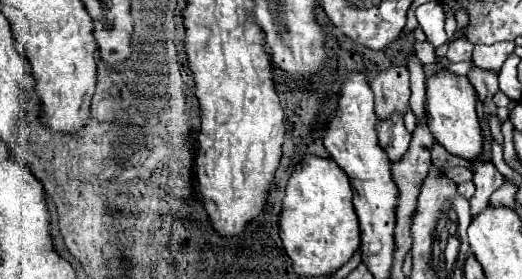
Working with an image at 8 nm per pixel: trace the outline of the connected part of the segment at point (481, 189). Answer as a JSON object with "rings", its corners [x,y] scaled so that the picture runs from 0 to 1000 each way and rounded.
{"rings":[[[920,566],[908,573],[904,588],[912,595],[908,631],[904,631],[904,652],[912,667],[912,688],[900,710],[900,767],[908,781],[908,774],[916,774],[920,760],[931,753],[939,695],[966,659],[966,631],[950,609],[946,588],[923,588]]]}

